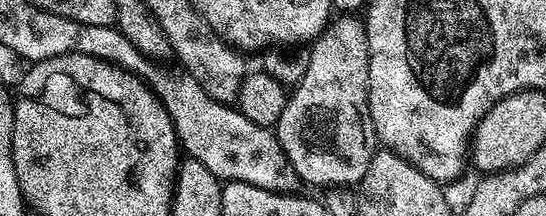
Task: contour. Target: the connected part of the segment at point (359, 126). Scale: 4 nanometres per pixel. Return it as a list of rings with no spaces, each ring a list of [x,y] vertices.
[[[341,16],[322,33],[321,37],[312,43],[309,53],[309,63],[307,64],[307,72],[303,72],[303,76],[292,87],[291,93],[288,95],[283,112],[279,116],[275,127],[277,139],[281,141],[283,152],[287,156],[289,165],[295,168],[298,179],[302,183],[310,182],[313,186],[353,186],[364,182],[369,172],[369,165],[372,163],[375,151],[378,149],[377,130],[373,127],[371,112],[369,111],[369,41],[367,40],[367,32],[365,31],[365,23],[357,16]]]

